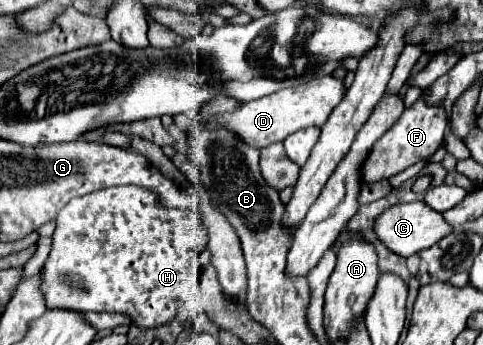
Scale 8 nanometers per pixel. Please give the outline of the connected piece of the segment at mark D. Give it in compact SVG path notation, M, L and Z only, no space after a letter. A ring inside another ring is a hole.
M320 76L306 84L284 88L270 96L246 102L240 108L236 108L234 114L230 116L218 116L218 118L208 120L208 128L230 126L230 130L238 132L238 136L242 136L242 140L246 140L248 144L254 144L256 148L264 148L272 142L284 140L288 134L300 128L308 128L308 126L320 128L328 120L332 110L344 100L344 96L346 96L344 80L338 80L334 76Z

